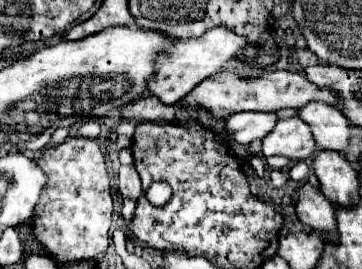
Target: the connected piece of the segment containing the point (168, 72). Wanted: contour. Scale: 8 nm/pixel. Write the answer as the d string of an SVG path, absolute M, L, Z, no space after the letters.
M213 27L203 37L177 41L173 53L163 53L157 59L157 77L149 81L149 93L161 97L161 101L165 101L167 105L173 105L181 101L197 83L217 75L227 65L231 65L231 61L235 61L239 53L247 47L249 47L249 39L235 35L227 27Z

